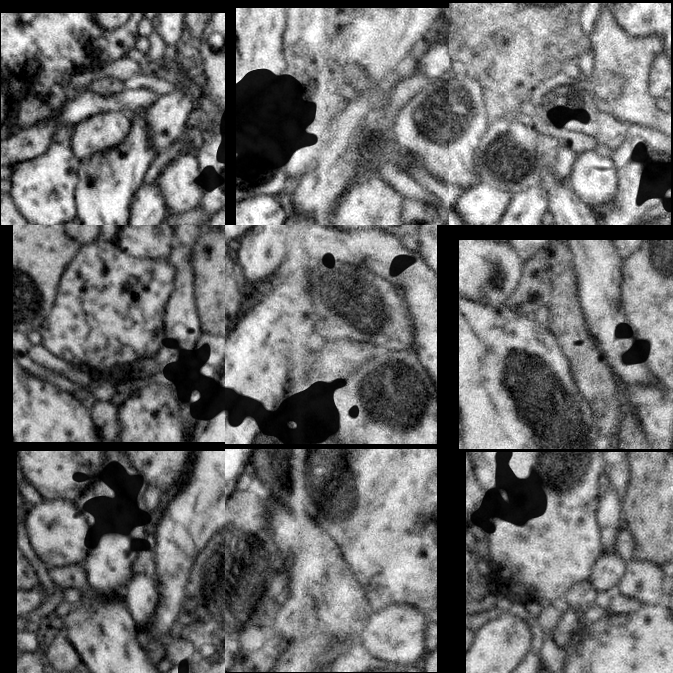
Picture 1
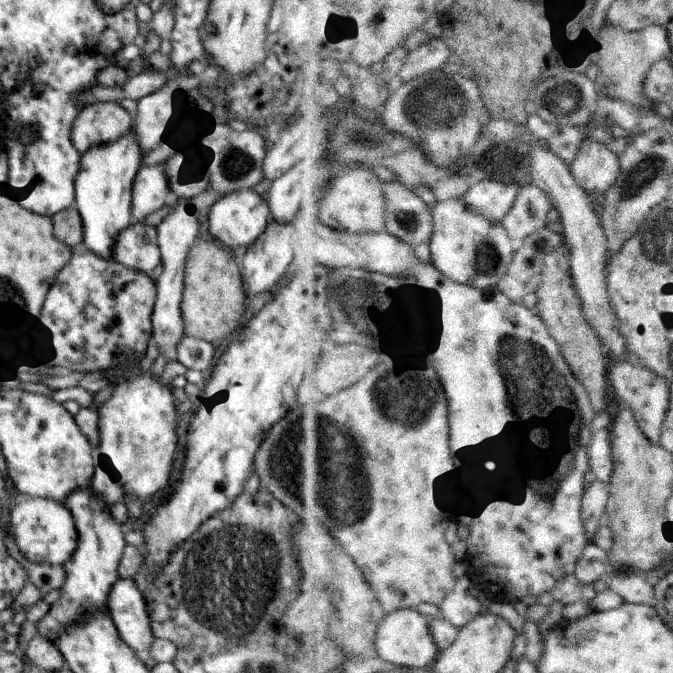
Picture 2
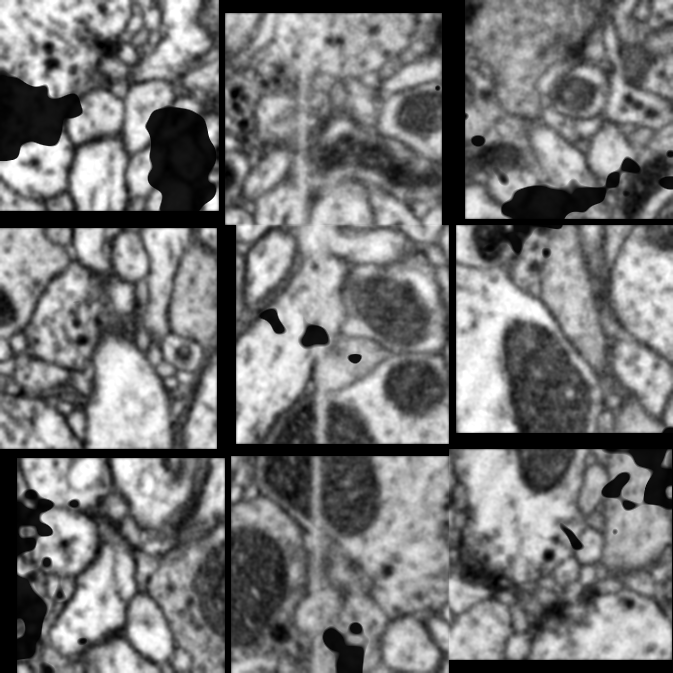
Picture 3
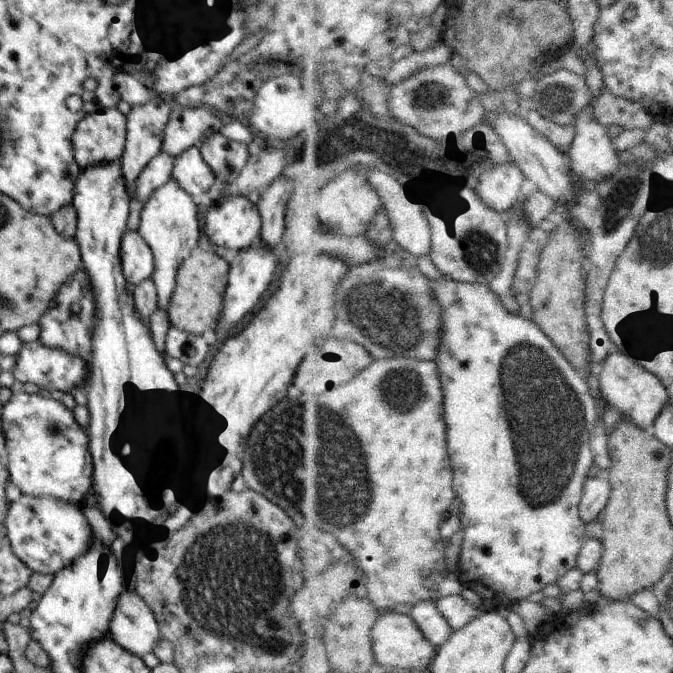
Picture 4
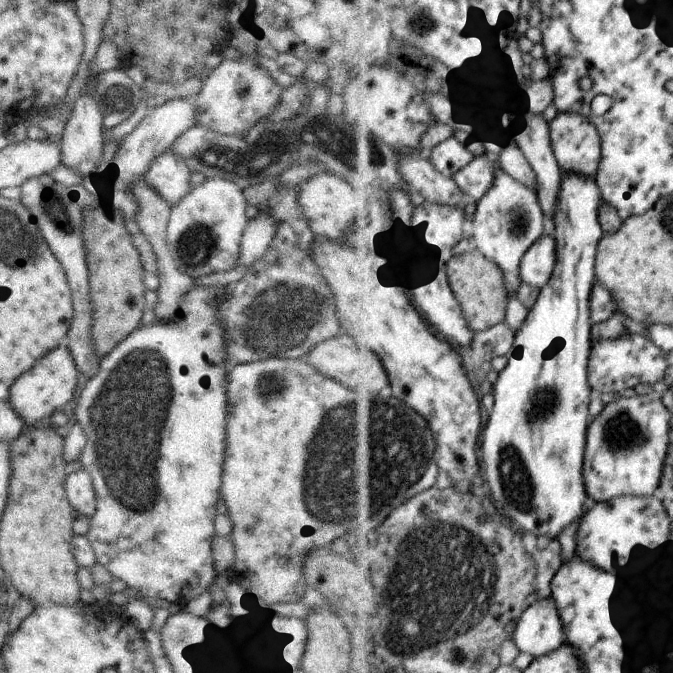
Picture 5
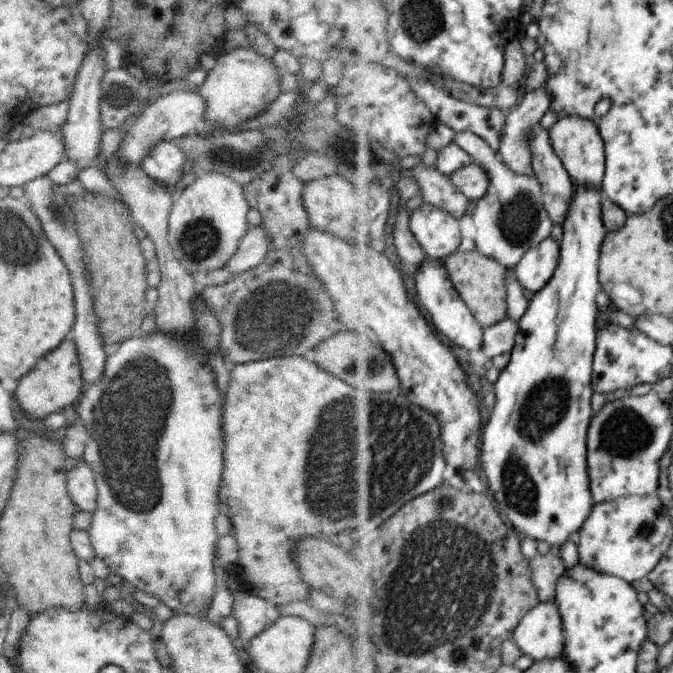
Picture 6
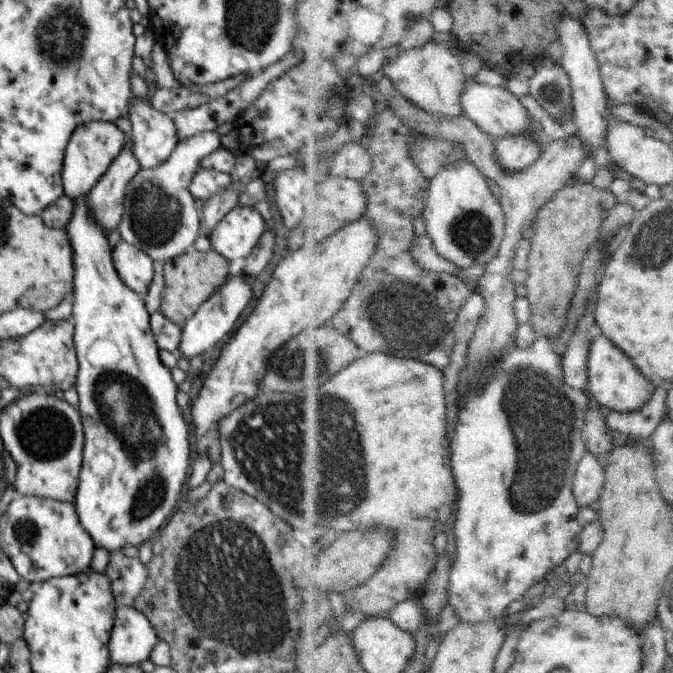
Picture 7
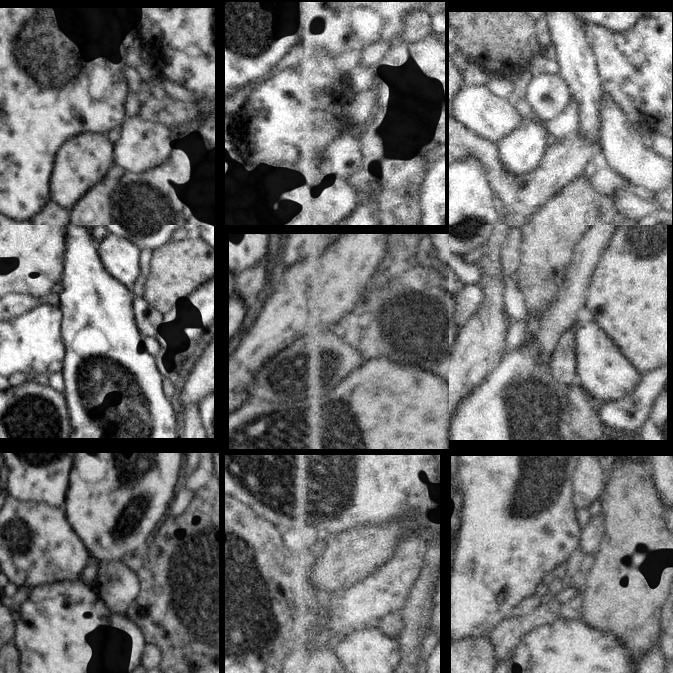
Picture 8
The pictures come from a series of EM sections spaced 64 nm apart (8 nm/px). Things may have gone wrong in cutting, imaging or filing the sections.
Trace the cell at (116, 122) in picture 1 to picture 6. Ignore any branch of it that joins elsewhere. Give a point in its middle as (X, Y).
(576, 141)

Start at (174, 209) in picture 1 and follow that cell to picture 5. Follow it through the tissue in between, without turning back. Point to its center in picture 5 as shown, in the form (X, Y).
(474, 180)

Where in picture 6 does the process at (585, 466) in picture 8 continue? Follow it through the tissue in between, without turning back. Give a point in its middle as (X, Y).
(77, 481)

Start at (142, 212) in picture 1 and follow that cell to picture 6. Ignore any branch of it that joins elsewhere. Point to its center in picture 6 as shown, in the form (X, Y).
(514, 152)

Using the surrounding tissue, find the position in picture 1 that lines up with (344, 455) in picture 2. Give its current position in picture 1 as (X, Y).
(332, 453)

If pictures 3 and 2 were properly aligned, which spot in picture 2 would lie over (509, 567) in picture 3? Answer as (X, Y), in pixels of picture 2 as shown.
(510, 581)

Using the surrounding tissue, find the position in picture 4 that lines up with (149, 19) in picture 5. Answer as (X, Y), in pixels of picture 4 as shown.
(523, 19)

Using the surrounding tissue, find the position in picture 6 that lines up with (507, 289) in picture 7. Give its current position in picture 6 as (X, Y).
(165, 289)

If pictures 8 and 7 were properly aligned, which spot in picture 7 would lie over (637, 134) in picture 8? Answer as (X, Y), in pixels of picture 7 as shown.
(639, 123)

